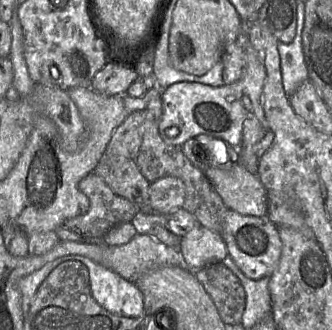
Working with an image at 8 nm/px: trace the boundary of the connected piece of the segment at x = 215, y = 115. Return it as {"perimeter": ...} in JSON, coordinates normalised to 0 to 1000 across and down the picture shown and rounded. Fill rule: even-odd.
{"perimeter":[[[729,67],[729,97],[714,121],[735,155],[741,182],[738,218],[723,242],[663,264],[554,245],[524,252],[485,279],[488,352],[479,370],[479,400],[497,433],[545,442],[566,421],[614,406],[681,427],[720,461],[732,370],[744,358],[771,355],[789,382],[801,385],[786,318],[789,273],[801,239],[792,164],[756,136],[741,106],[735,67]]]}

